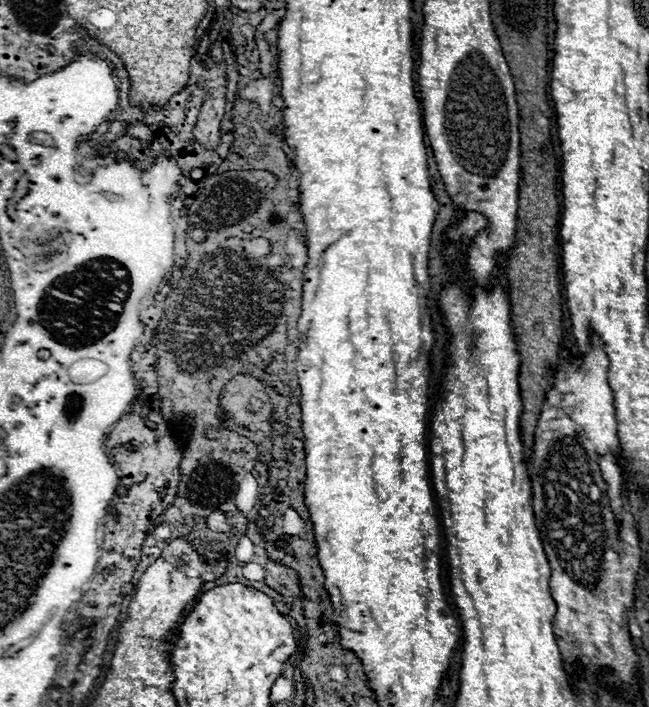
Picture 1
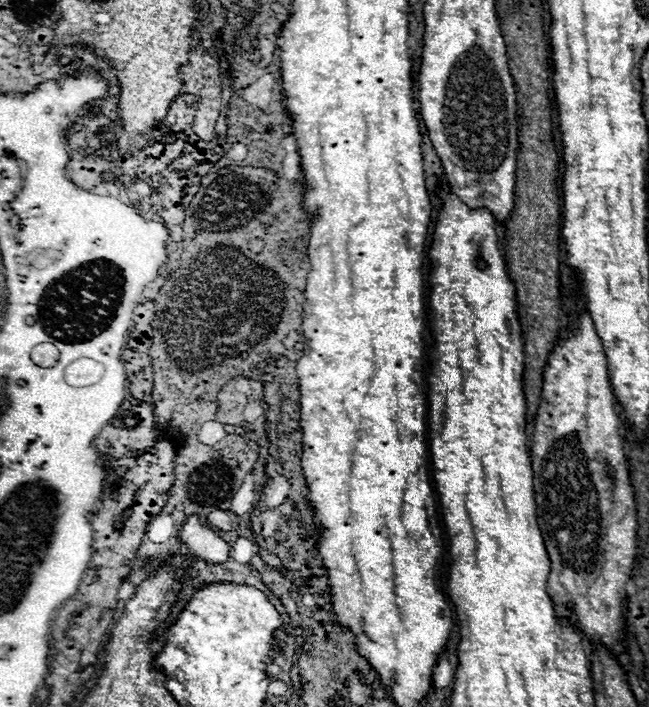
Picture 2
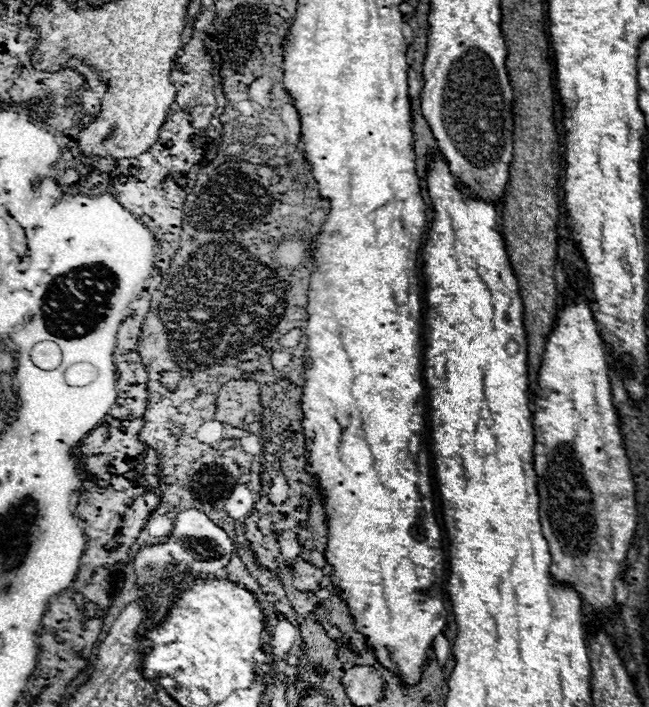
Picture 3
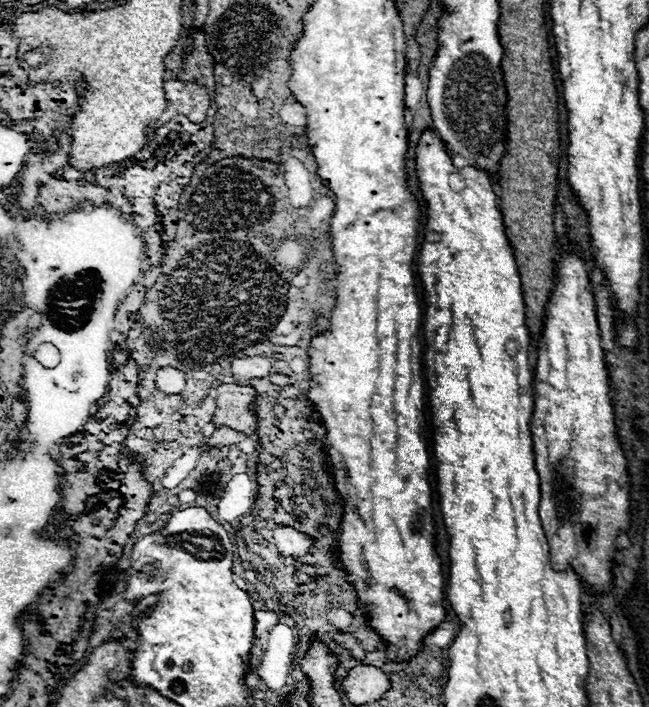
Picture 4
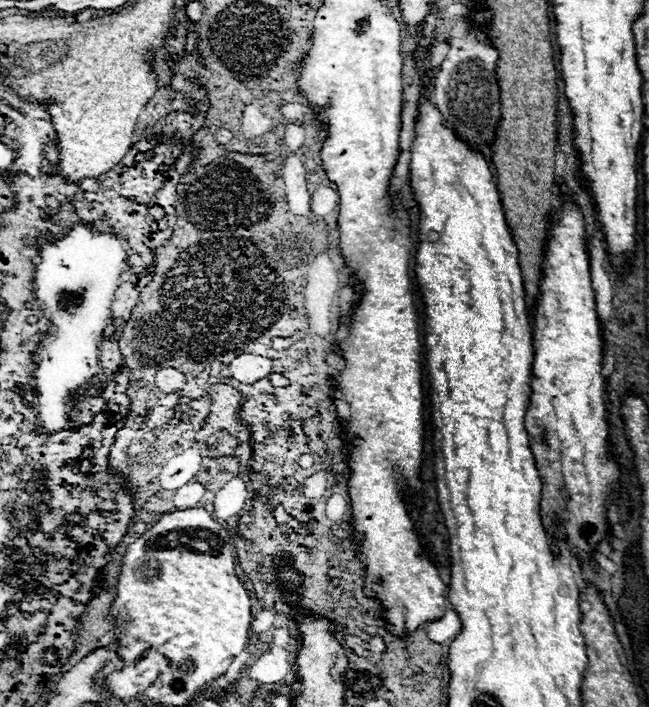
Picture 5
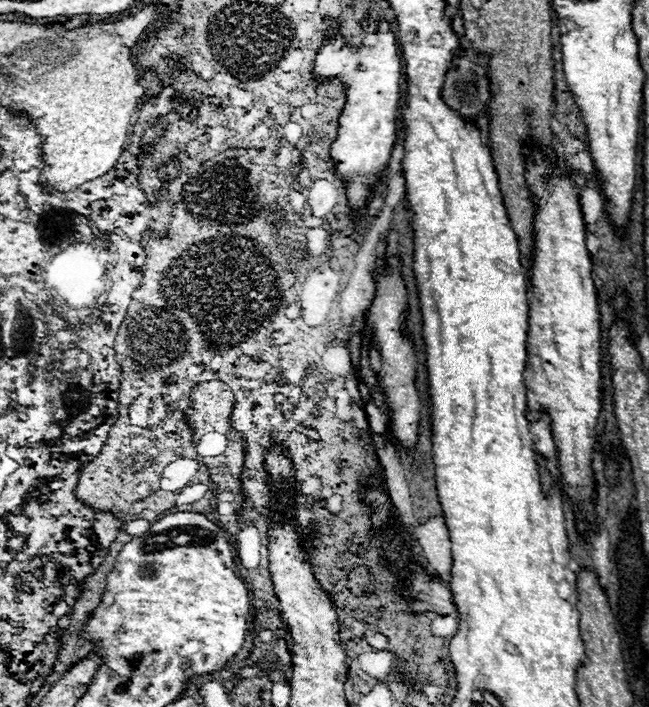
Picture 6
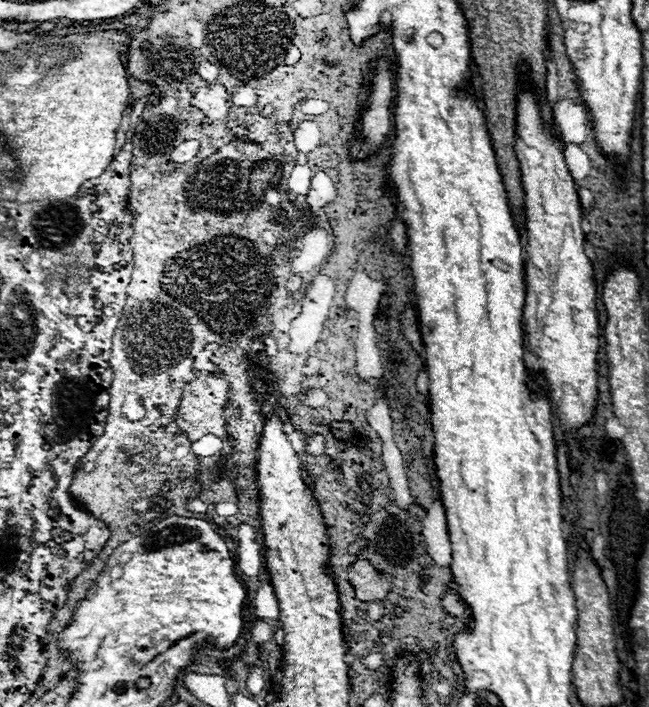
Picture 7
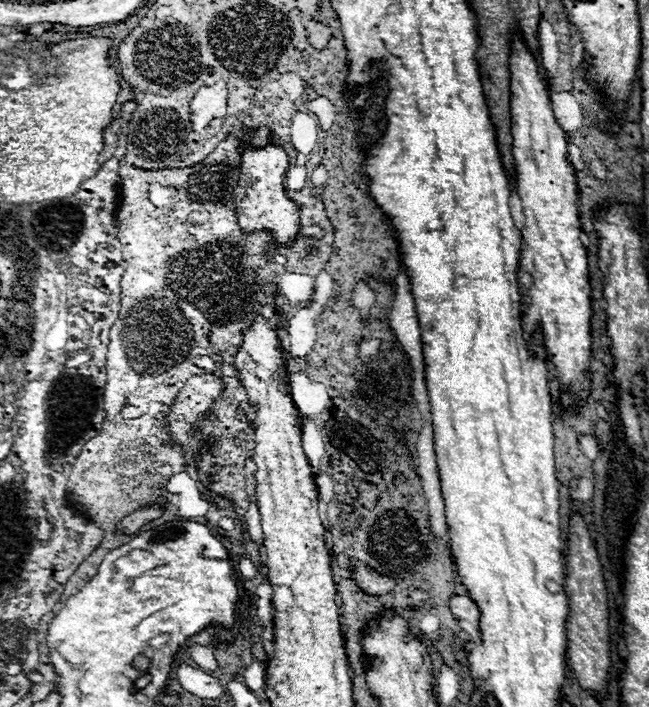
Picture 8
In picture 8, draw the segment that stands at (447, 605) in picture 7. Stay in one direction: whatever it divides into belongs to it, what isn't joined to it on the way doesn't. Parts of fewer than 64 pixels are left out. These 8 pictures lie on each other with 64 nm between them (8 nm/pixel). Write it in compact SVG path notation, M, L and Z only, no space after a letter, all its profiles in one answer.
M454 594L448 602L448 608L450 612L456 616L456 620L468 620L472 624L478 624L478 618L480 618L480 612L478 612L478 606L468 598L468 596L458 596Z

